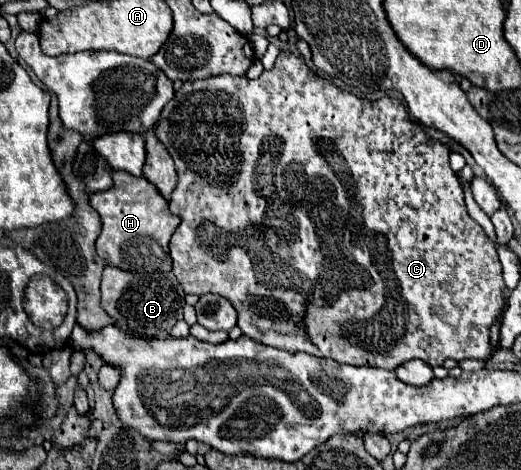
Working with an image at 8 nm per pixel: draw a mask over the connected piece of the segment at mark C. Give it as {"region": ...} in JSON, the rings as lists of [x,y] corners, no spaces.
{"region":[[[281,51],[275,67],[263,71],[259,79],[251,81],[247,77],[217,75],[217,79],[211,79],[211,99],[205,93],[205,97],[183,95],[181,101],[169,101],[155,127],[155,135],[173,157],[179,175],[179,183],[169,201],[169,211],[181,217],[181,223],[169,241],[173,273],[185,293],[217,293],[231,301],[239,313],[237,325],[243,335],[291,353],[305,351],[315,357],[335,359],[337,363],[381,367],[389,371],[411,359],[421,359],[431,367],[439,367],[449,357],[455,361],[489,357],[489,327],[505,305],[497,249],[483,227],[477,225],[465,209],[461,183],[449,167],[449,149],[443,143],[429,139],[423,127],[409,119],[399,99],[359,99],[319,77],[301,57]]]}

